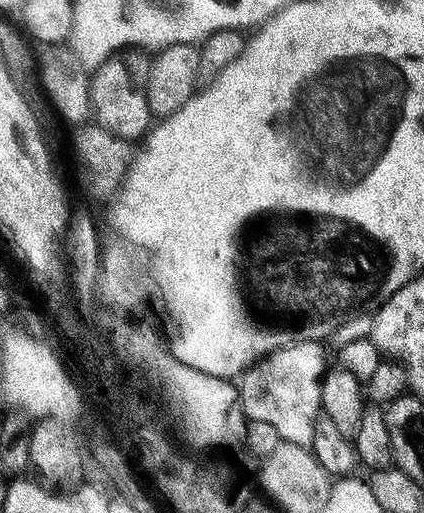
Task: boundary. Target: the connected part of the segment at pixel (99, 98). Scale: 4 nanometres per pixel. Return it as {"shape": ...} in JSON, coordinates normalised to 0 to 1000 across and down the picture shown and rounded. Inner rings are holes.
{"shape":[[[300,94],[297,109],[300,125],[288,117],[288,107],[274,105],[222,133],[212,142],[210,195],[215,226],[231,248],[290,273],[316,277],[361,242],[361,228],[347,205],[347,154],[356,142],[356,117],[344,99],[325,94]]]}

